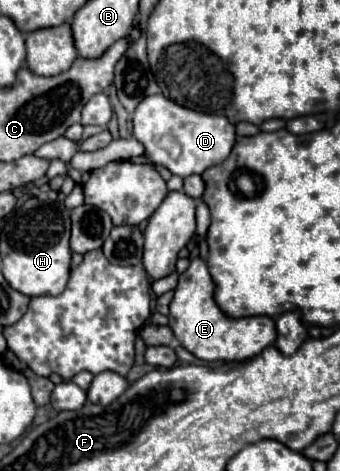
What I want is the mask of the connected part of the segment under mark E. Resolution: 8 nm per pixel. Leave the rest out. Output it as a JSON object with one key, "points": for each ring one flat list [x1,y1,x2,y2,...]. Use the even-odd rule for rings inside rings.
{"points":[[194,259,190,267,178,277,174,299,170,303,170,329,180,345,204,361,244,361,258,355,266,345,274,343,276,329,272,317,242,317,230,319,214,303,214,281,202,259]]}

